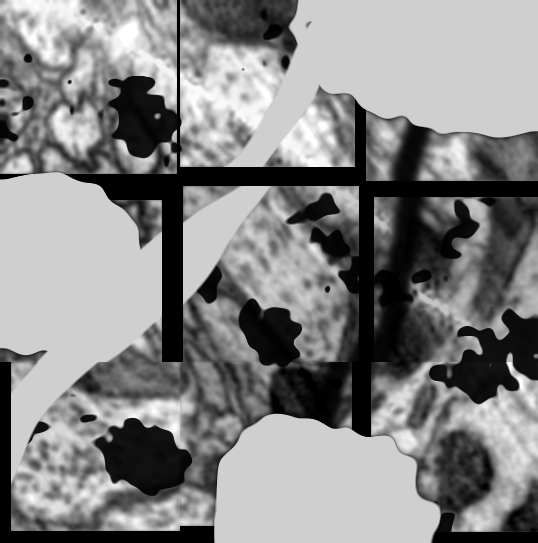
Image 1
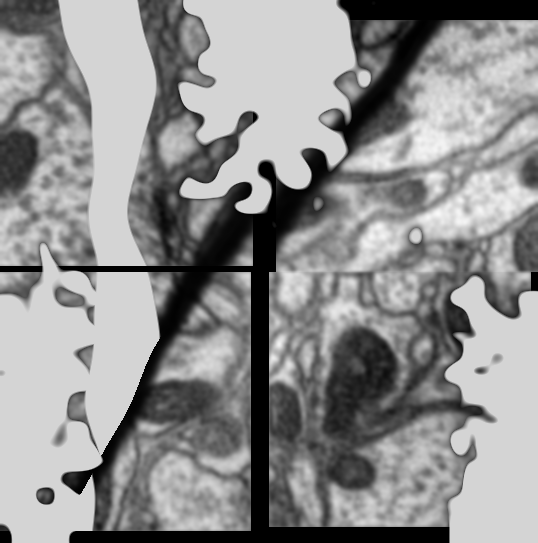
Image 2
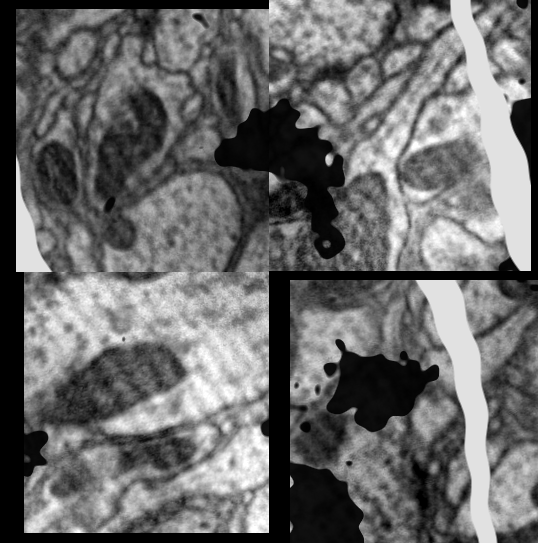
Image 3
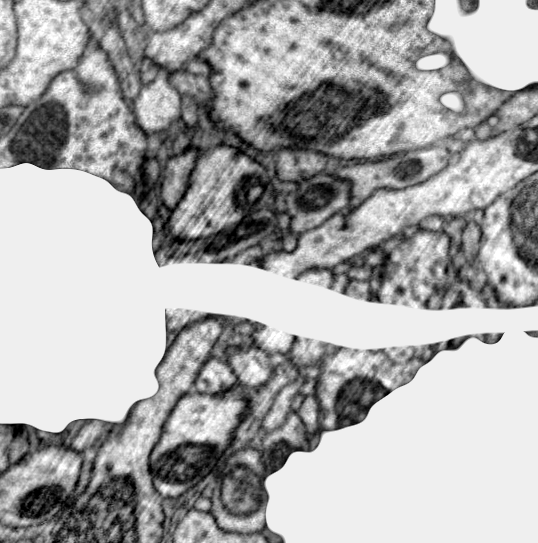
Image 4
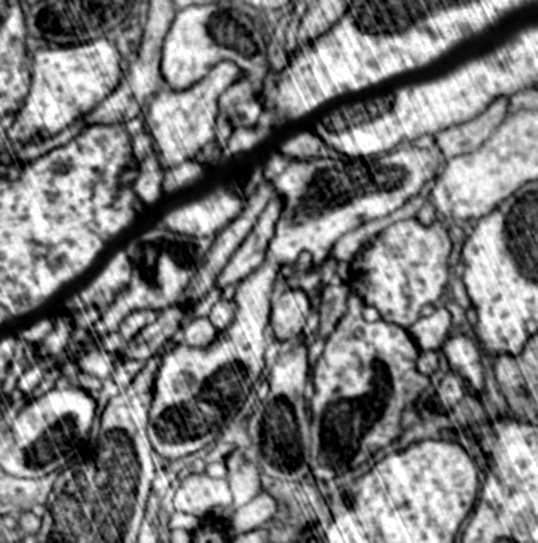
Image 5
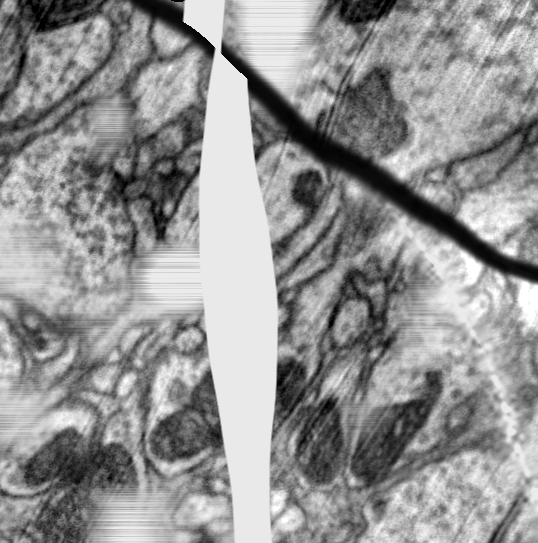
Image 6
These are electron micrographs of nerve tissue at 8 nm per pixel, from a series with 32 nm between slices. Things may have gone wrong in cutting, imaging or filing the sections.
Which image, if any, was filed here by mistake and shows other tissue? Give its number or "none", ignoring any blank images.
1

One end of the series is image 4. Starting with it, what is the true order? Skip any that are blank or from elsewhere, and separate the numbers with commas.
4, 2, 3, 5, 6

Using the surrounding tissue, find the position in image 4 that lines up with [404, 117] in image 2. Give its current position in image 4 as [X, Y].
[394, 103]

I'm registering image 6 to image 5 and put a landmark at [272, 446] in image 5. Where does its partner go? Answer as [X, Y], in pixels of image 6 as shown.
[309, 455]

